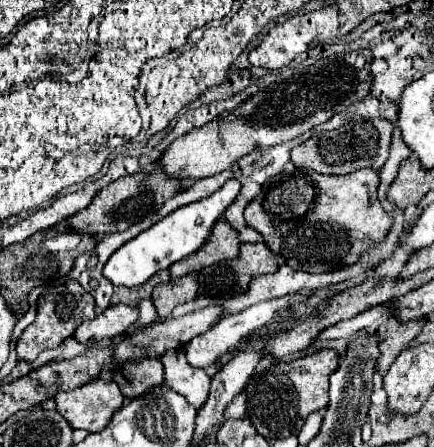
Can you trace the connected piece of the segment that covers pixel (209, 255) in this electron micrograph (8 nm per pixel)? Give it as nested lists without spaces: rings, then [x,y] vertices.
[[[222,218],[220,222],[216,222],[216,226],[212,230],[212,236],[206,242],[206,246],[202,246],[196,254],[176,262],[170,268],[172,280],[180,278],[180,276],[188,276],[192,272],[200,272],[202,268],[212,266],[214,262],[236,258],[238,250],[240,250],[240,244],[242,242],[238,238],[238,230]]]

